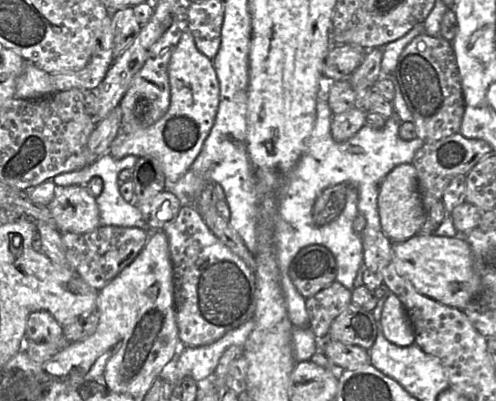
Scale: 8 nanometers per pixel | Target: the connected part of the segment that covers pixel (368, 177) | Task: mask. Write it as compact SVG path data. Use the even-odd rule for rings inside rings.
M324 85L317 99L316 120L306 150L296 165L282 178L282 186L279 189L279 205L274 226L274 242L277 262L281 273L281 286L285 297L288 316L293 327L309 327L309 316L305 307L306 298L297 291L289 277L289 266L293 258L300 249L305 246L313 244L325 246L331 251L336 261L336 281L349 290L353 290L354 279L359 269L364 265L361 235L354 231L353 222L358 214L362 214L366 220L365 228L378 231L382 230L378 211L380 184L385 176L396 166L403 163L411 163L416 151L424 145L424 142L419 137L409 141L400 138L399 127L401 121L396 114L386 119L381 129L375 129L369 125L364 125L354 136L340 143L334 141L332 137L332 119L333 113L327 101L326 86ZM342 183L346 183L347 186L346 203L343 211L337 218L325 225L315 224L312 218L312 208L317 196L324 189Z

